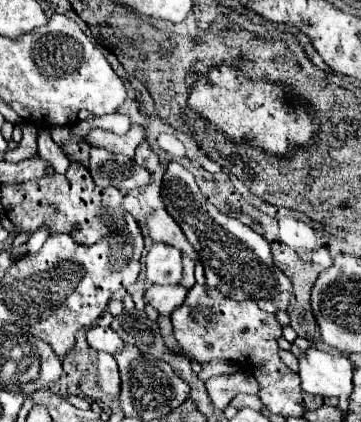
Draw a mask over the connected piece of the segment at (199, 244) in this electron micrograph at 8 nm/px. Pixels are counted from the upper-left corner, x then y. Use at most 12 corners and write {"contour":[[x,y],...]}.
{"contour":[[176,161],[162,199],[208,287],[286,311],[268,241],[200,193]]}

